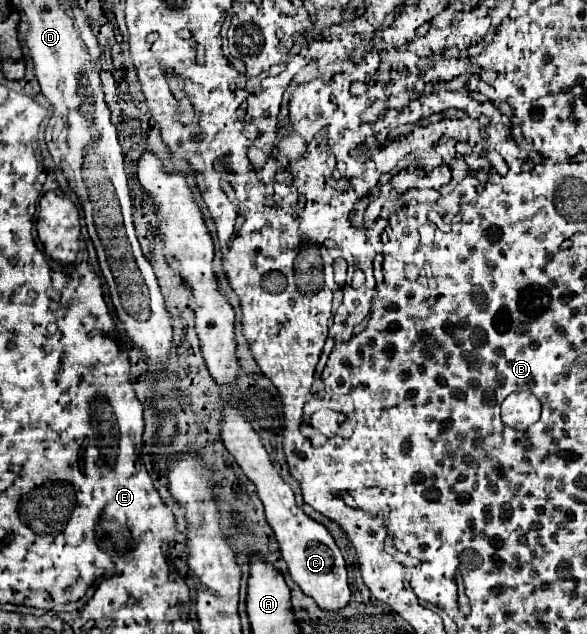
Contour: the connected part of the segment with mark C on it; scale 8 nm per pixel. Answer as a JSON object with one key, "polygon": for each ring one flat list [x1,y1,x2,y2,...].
{"polygon":[[222,439,228,453,236,459,236,463,242,467,246,477,256,485,258,497,264,503,268,525,274,529,282,559,288,565,288,573,292,581,314,601,320,603,322,609,336,611,344,607,350,601,350,585,346,579,346,563,344,557,334,543,332,535,324,525,310,519,294,499,294,491,290,485,280,477,278,469,272,465,262,439]]}

